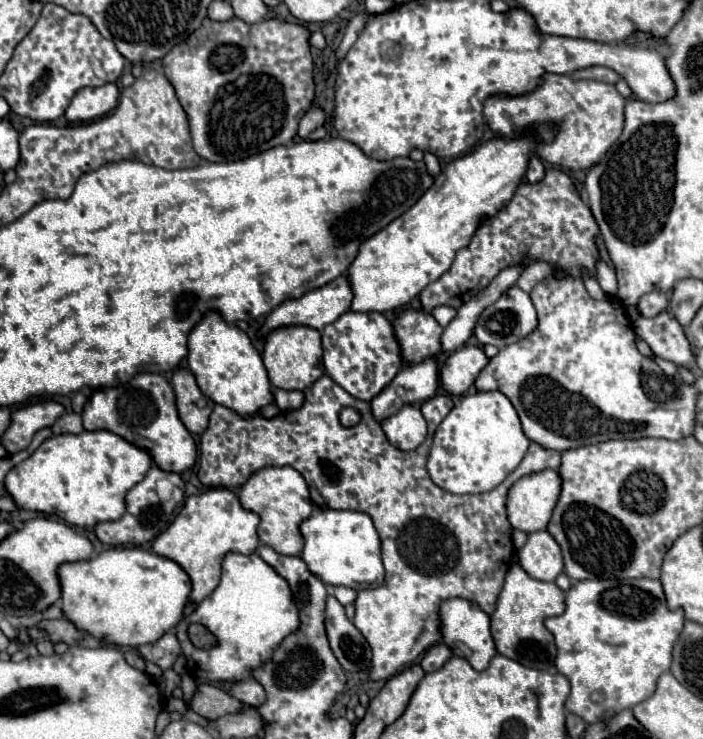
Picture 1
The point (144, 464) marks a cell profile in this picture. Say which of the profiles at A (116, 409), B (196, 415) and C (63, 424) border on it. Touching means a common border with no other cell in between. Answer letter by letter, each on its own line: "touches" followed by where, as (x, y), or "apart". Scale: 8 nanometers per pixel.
A: touches (124, 439)
B: apart
C: touches (69, 433)

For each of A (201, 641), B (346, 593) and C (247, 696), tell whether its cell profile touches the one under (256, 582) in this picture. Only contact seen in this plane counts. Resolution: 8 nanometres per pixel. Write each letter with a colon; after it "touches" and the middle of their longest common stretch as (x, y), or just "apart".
A: touches (206, 629)
B: apart
C: touches (242, 681)

